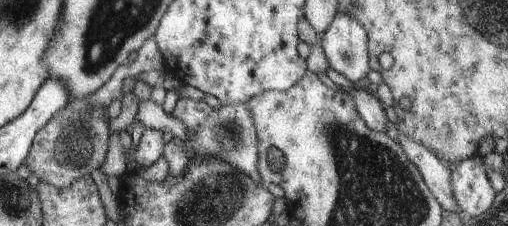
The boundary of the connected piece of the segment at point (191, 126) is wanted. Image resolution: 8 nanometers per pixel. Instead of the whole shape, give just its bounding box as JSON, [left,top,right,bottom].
[174,98,263,184]

